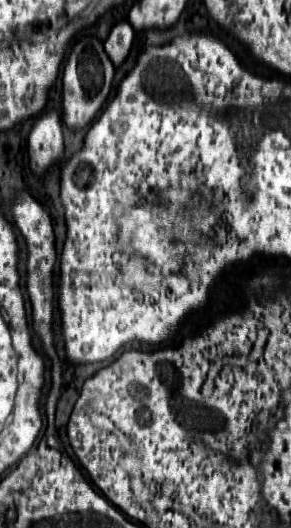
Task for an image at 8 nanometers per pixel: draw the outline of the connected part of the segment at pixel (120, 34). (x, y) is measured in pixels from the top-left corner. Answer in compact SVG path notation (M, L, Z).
M128 20L114 24L114 28L108 34L108 40L104 42L104 48L110 56L110 60L114 62L114 66L120 66L124 62L124 58L130 52L132 40L134 40L134 28Z

